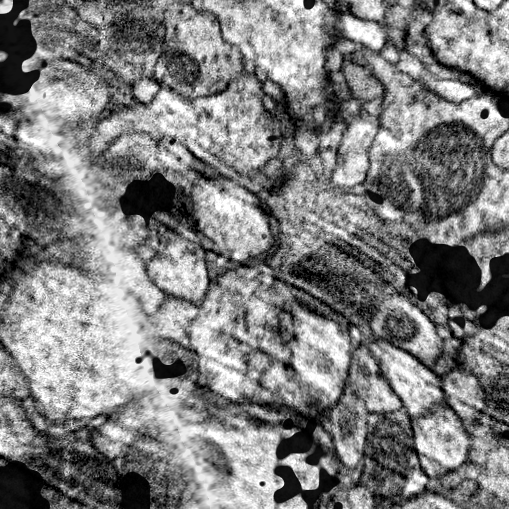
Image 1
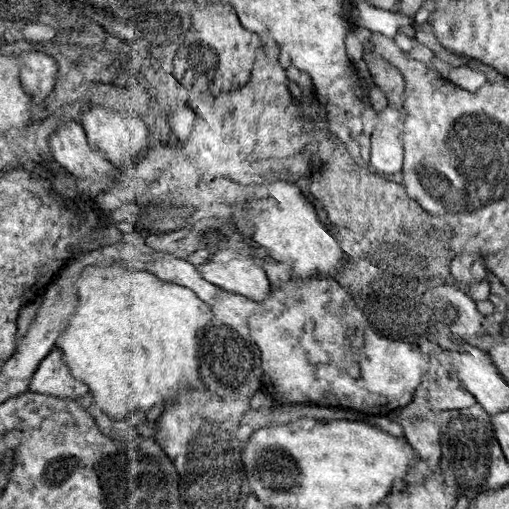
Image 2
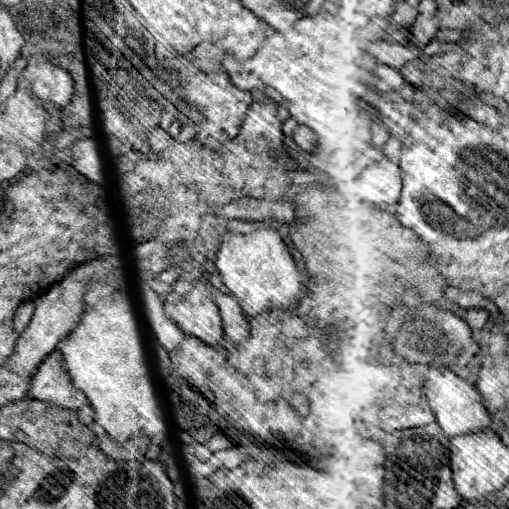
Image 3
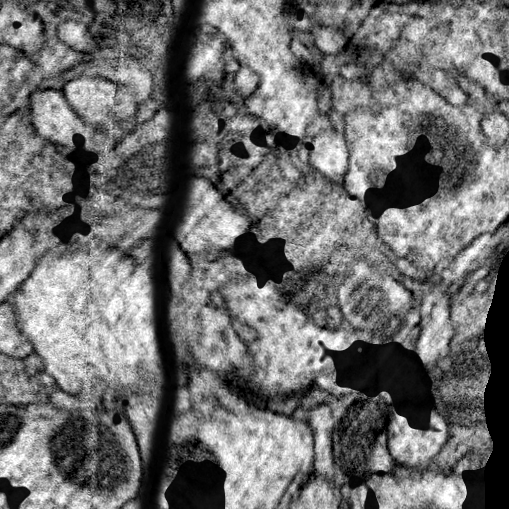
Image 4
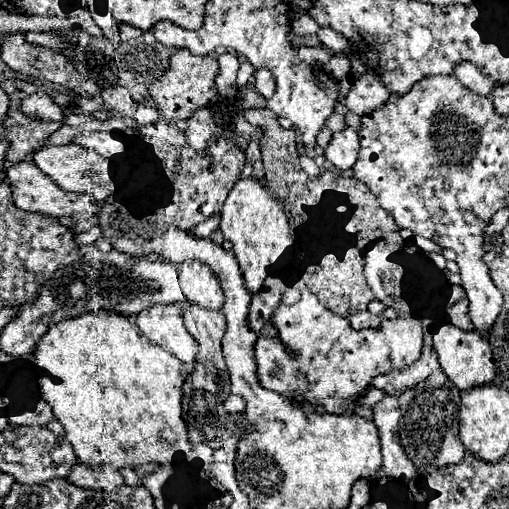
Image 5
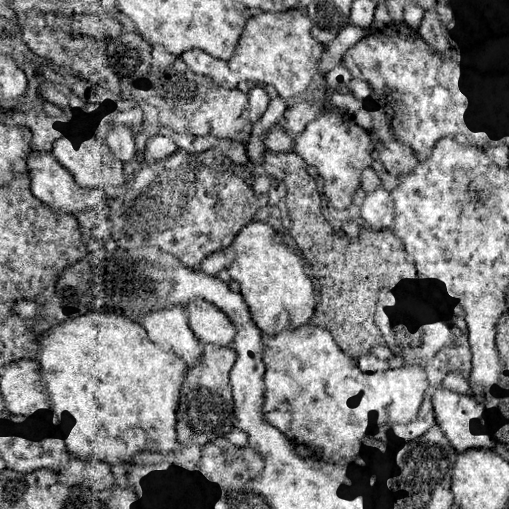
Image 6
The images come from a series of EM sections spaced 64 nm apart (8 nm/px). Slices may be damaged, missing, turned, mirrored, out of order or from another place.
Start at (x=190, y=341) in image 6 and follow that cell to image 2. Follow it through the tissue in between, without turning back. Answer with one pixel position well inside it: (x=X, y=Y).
(x=176, y=271)

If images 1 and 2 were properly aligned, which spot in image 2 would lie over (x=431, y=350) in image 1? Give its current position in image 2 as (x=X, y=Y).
(x=476, y=329)

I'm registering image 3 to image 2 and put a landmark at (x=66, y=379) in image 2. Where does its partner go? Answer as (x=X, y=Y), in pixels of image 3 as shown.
(x=67, y=389)

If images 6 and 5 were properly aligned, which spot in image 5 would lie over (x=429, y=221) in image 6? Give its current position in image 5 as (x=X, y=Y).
(x=404, y=168)

